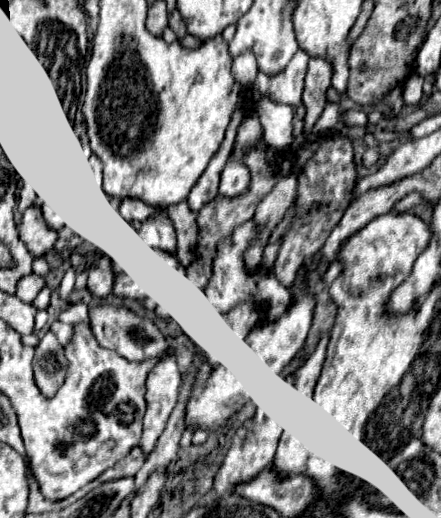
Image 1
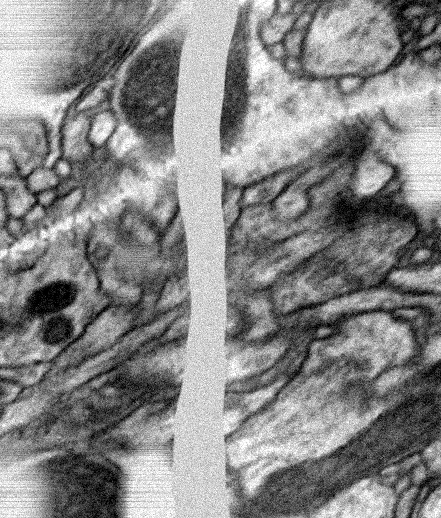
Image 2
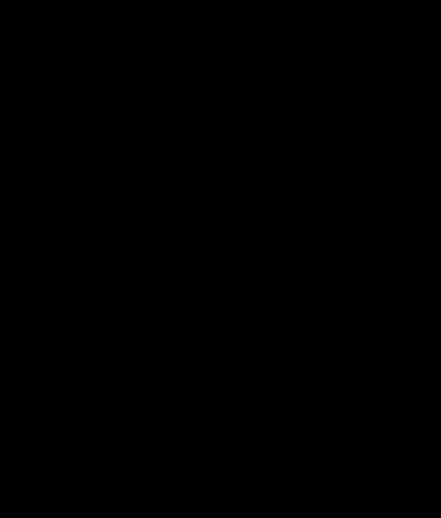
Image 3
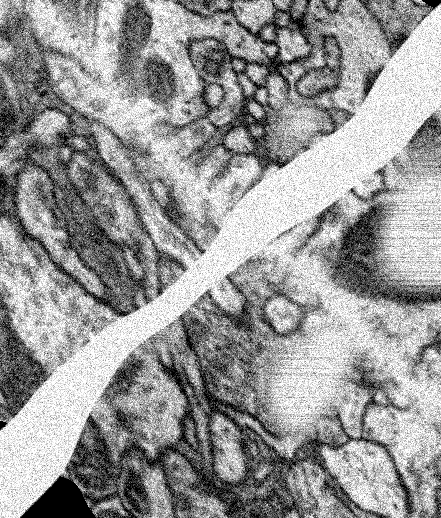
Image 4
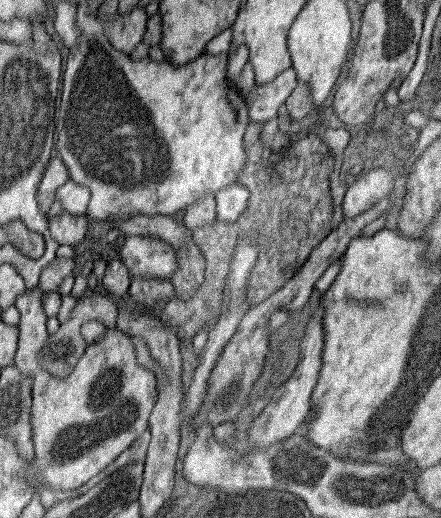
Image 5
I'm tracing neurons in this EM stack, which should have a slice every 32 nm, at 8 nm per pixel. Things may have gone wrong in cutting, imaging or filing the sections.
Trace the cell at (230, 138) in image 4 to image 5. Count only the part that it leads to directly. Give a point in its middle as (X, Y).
(117, 282)

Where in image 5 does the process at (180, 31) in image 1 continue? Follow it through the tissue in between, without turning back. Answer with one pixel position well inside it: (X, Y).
(154, 32)

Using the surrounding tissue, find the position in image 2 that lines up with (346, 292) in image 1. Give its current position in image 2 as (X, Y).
(320, 355)

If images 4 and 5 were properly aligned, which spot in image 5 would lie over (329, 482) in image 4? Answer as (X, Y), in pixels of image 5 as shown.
(344, 74)

